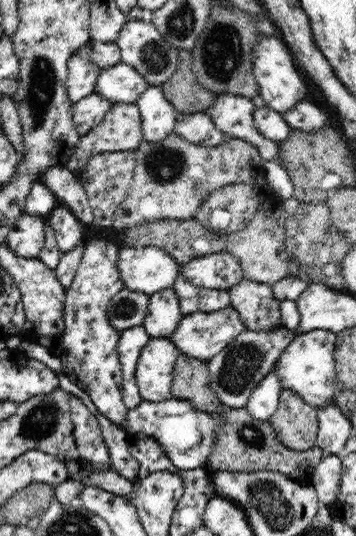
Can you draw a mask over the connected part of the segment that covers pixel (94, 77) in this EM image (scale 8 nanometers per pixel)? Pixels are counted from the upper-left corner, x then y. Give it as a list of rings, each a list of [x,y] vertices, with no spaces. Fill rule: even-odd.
[[[92,41],[85,42],[81,48],[77,48],[77,52],[73,52],[67,58],[68,78],[66,88],[69,101],[72,104],[96,92],[102,69],[97,67],[97,64],[93,63],[92,58],[90,58],[92,46]]]

